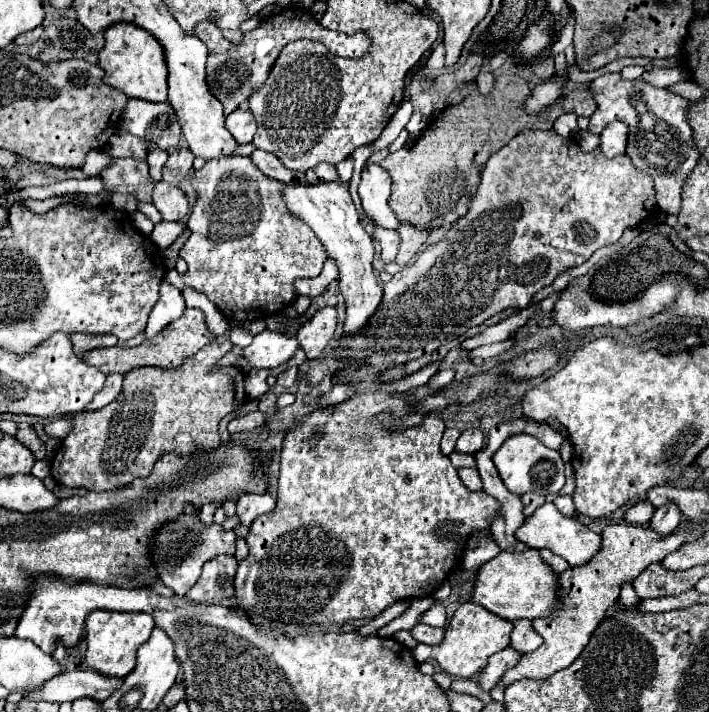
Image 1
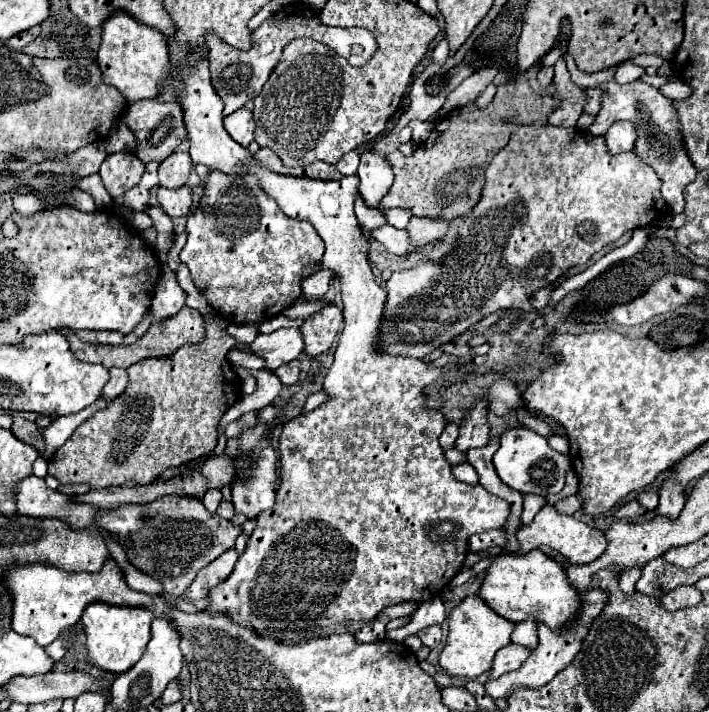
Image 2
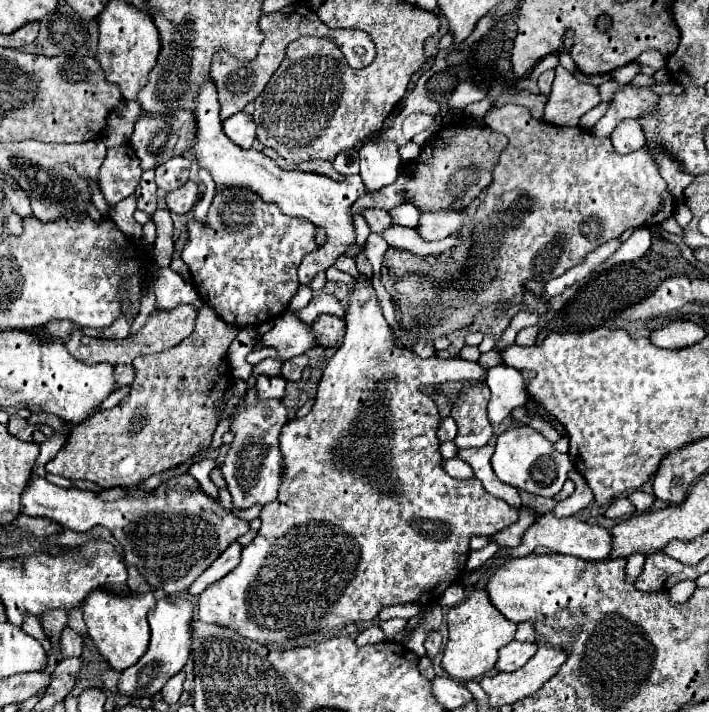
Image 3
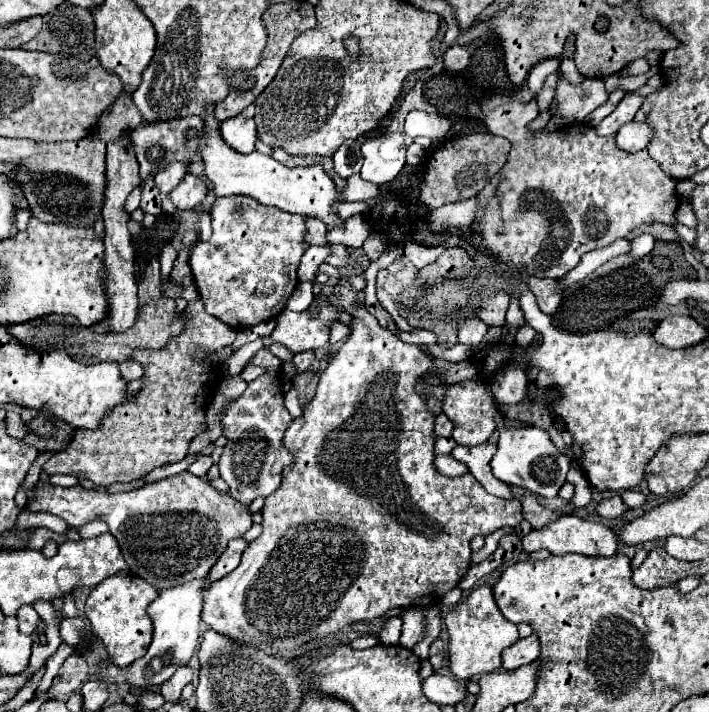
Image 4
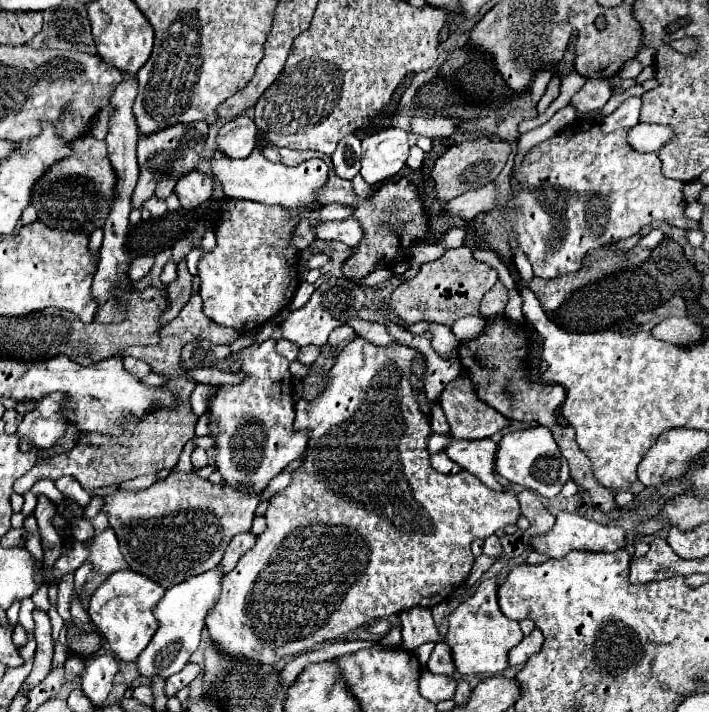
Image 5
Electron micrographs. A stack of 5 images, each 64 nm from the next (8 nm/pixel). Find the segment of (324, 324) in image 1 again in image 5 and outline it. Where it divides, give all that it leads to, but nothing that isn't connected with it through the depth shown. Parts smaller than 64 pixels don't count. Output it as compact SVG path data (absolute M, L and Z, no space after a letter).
M342 324L340 328L334 328L334 332L330 334L330 346L338 346L340 342L344 342L344 340L350 340L350 338L354 338L354 328L350 328L348 324Z

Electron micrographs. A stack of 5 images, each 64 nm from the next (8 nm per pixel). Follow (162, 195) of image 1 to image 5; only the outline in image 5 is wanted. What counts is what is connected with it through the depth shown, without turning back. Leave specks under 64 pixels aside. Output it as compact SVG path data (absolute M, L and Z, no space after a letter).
M188 172L182 176L174 188L174 194L180 200L182 208L196 208L212 196L212 176L202 172Z

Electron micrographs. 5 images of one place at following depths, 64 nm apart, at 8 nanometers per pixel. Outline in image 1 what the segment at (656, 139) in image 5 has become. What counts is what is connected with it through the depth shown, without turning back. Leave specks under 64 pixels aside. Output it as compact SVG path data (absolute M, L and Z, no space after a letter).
M622 122L608 124L600 134L600 152L608 158L624 154L626 138L628 138L628 126L626 124L622 124Z

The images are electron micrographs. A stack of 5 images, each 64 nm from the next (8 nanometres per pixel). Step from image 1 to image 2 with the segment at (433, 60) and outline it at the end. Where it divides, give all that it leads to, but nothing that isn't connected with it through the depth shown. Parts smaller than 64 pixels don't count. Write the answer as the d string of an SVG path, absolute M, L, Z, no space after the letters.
M443 38L432 52L432 60L438 64L444 64L447 60L448 54L449 44L446 38Z

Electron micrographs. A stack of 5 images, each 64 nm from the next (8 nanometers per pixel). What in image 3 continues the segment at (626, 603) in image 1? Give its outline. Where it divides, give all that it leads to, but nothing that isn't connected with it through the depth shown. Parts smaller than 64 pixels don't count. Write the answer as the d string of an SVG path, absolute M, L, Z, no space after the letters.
M630 556L628 558L628 564L626 564L626 582L628 584L634 584L636 582L636 578L642 572L644 560L646 560L646 556Z

